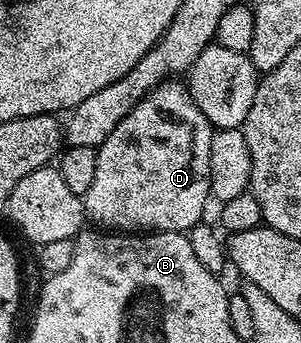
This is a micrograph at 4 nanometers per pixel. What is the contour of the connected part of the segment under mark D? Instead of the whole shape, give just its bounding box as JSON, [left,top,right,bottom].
[82,79,213,234]

